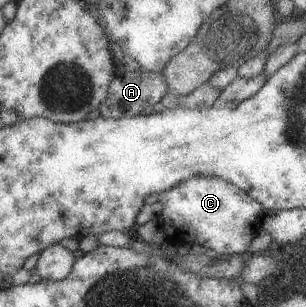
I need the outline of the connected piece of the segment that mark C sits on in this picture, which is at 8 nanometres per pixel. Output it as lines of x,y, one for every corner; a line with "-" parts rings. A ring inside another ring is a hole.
193,176
178,182
168,191
158,193
158,201
162,208
156,219
168,241
175,246
199,244
217,254
247,255
251,238
261,230
264,208
225,179

